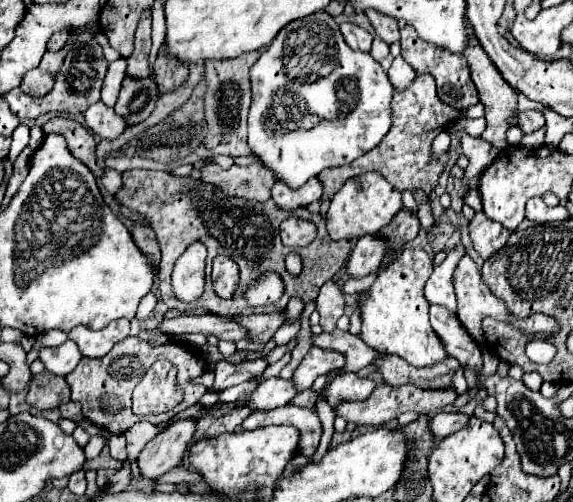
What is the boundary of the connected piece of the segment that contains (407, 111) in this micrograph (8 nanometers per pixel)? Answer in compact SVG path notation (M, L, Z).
M427 73L417 75L403 91L395 91L391 105L393 105L393 127L383 137L379 147L375 147L367 155L361 155L359 159L355 159L355 163L349 163L349 165L337 167L337 169L327 169L327 171L319 173L319 181L323 185L321 201L327 201L327 199L331 201L333 195L343 187L343 183L347 179L351 179L355 175L361 175L361 173L377 171L397 191L415 193L417 189L421 189L427 195L427 201L431 203L431 193L437 187L439 177L449 163L449 151L437 159L437 157L433 157L431 143L433 143L435 135L449 129L449 125L455 123L461 117L461 111L445 105L443 101L439 101L437 91L435 91L435 81Z

